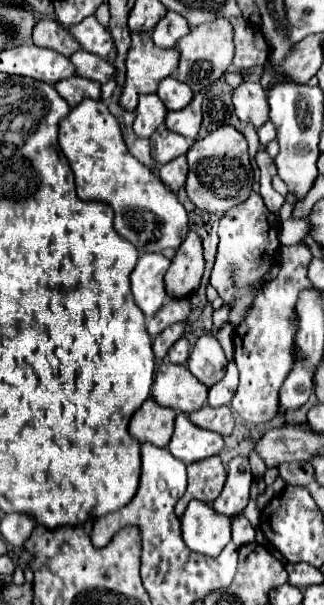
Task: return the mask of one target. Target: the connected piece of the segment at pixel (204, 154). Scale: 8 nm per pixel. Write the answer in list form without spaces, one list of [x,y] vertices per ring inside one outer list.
[[[221,126],[215,132],[209,132],[203,140],[197,140],[187,152],[187,162],[189,176],[185,190],[199,210],[223,214],[249,198],[253,186],[253,166],[247,154],[247,140],[233,126]]]

